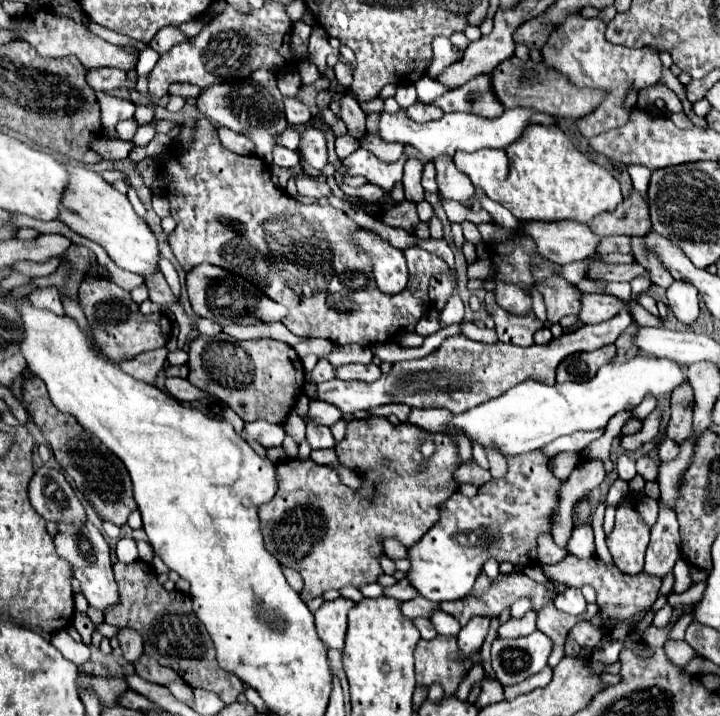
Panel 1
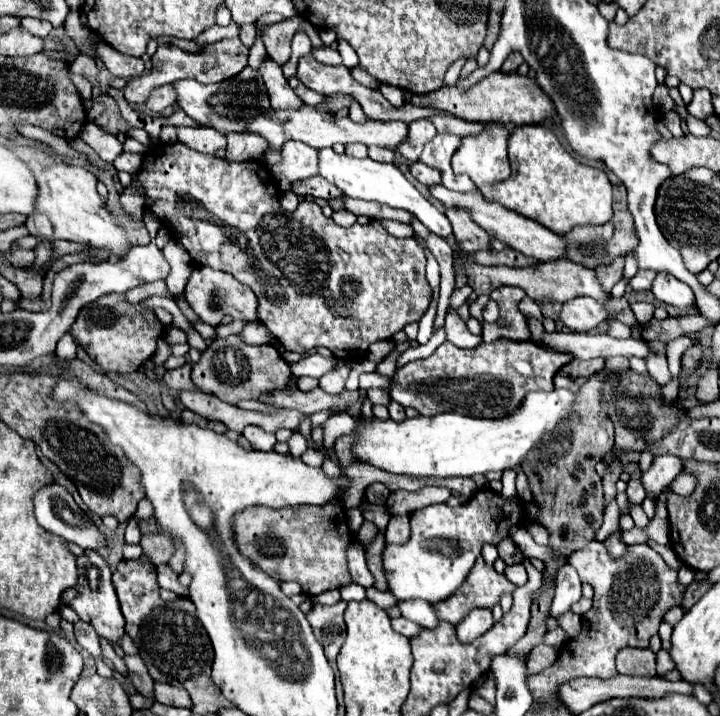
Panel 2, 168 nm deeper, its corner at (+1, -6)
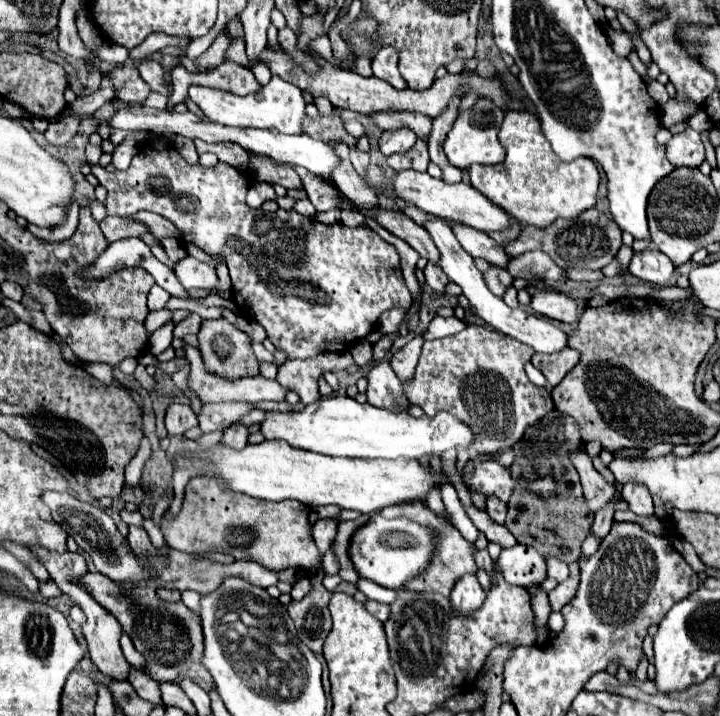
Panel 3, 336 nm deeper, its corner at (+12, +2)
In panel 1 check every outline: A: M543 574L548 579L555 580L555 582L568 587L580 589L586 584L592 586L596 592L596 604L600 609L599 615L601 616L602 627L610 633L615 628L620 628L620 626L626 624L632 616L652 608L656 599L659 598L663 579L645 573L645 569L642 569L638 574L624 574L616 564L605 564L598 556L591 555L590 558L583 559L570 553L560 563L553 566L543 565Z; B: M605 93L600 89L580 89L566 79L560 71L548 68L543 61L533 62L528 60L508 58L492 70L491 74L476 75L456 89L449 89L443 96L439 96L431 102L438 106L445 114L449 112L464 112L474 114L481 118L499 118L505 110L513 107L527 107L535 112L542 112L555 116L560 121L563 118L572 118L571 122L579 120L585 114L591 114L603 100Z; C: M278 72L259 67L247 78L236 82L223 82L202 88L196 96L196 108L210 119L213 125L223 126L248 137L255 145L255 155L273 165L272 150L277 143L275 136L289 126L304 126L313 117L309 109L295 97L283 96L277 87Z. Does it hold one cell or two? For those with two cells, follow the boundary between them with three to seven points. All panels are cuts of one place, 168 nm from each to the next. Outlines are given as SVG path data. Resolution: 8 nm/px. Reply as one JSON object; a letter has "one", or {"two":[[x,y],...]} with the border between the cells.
{"A":"one","B":{"two":[[490,74],[491,89],[505,109]]},"C":{"two":[[283,96],[282,111],[290,125]]}}

